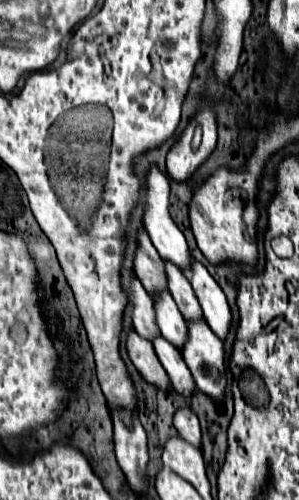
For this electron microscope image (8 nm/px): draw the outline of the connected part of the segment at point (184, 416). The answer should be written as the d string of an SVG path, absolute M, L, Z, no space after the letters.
M183 405L175 411L175 419L173 419L175 429L179 431L179 435L183 439L187 439L189 443L193 443L195 447L201 445L201 429L199 429L199 419L195 415L195 411L191 411L191 407Z

